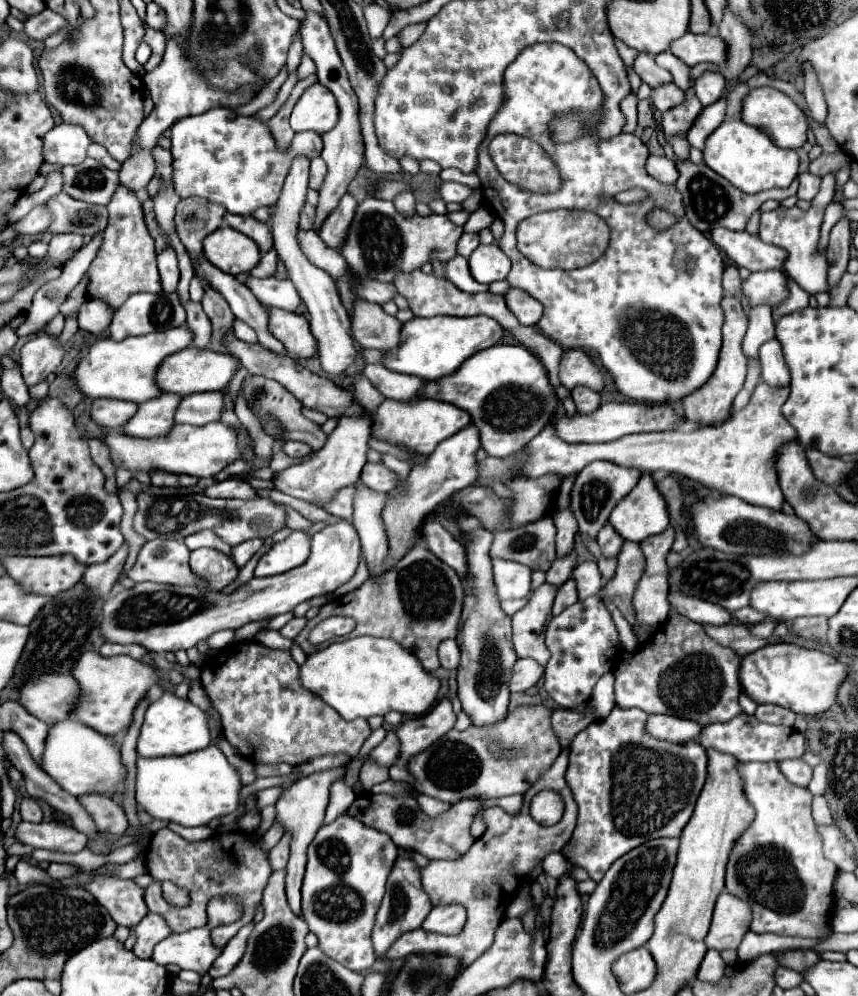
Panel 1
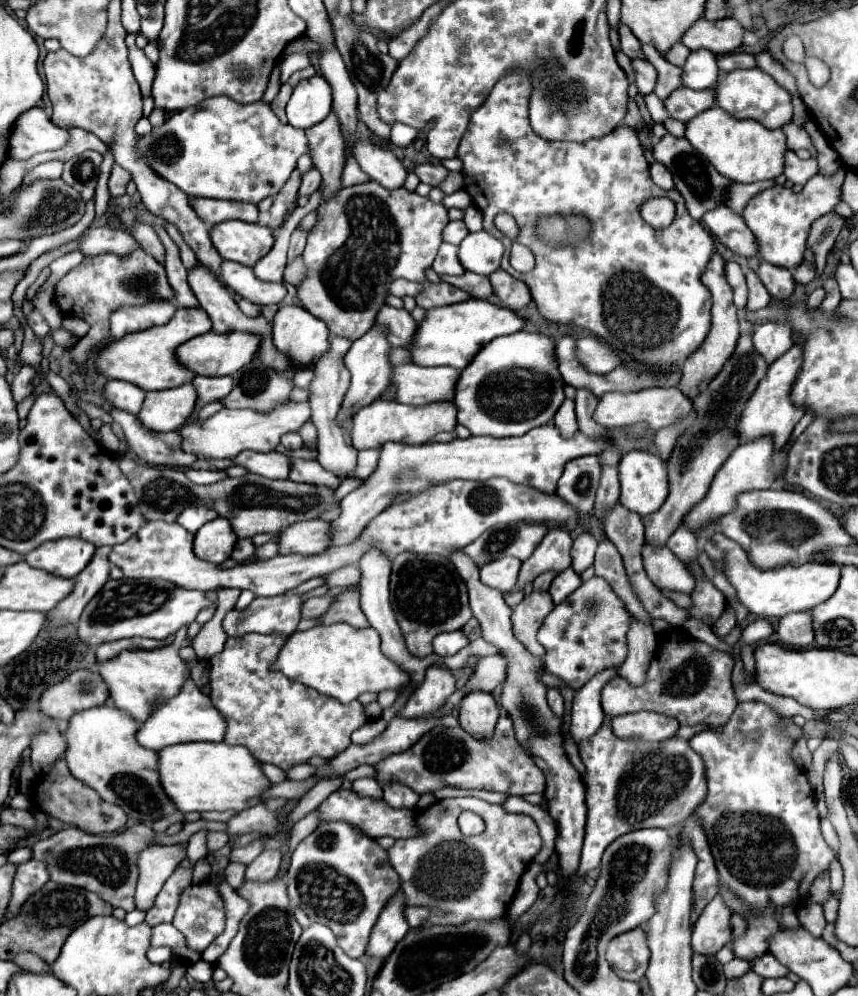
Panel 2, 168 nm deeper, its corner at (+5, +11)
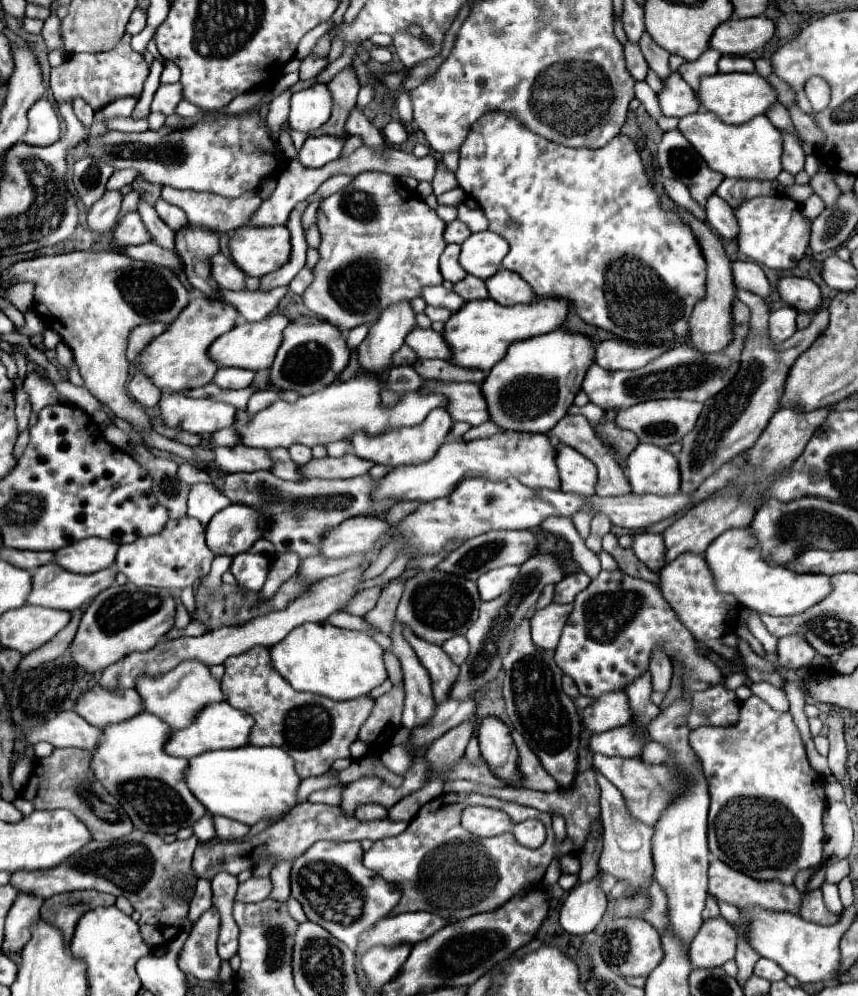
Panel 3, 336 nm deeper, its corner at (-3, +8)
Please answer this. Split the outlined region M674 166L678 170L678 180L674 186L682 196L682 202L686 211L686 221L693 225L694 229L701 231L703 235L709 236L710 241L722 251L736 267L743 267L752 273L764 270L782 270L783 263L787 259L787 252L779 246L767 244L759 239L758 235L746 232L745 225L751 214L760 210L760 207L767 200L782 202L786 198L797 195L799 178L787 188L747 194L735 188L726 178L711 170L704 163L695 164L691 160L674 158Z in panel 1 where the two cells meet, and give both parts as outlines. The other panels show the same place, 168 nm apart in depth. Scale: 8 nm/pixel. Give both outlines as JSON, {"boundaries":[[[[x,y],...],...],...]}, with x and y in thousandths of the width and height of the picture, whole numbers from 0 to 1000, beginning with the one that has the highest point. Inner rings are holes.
{"boundaries":[[[[786,159],[786,167],[790,171],[790,181],[786,187],[795,197],[795,203],[800,212],[800,222],[808,226],[809,230],[817,232],[819,236],[826,237],[832,229],[847,229],[847,231],[865,232],[873,222],[875,215],[886,211],[886,208],[894,201],[906,201],[911,203],[916,199],[929,196],[931,189],[931,179],[917,189],[903,190],[882,193],[882,195],[871,195],[857,189],[846,179],[829,171],[821,164],[810,165],[805,161],[794,161]]],[[[837,228],[828,232],[826,240],[858,268],[865,267],[876,274],[890,271],[913,272],[917,253],[908,247],[889,243],[883,236],[869,231]]]]}

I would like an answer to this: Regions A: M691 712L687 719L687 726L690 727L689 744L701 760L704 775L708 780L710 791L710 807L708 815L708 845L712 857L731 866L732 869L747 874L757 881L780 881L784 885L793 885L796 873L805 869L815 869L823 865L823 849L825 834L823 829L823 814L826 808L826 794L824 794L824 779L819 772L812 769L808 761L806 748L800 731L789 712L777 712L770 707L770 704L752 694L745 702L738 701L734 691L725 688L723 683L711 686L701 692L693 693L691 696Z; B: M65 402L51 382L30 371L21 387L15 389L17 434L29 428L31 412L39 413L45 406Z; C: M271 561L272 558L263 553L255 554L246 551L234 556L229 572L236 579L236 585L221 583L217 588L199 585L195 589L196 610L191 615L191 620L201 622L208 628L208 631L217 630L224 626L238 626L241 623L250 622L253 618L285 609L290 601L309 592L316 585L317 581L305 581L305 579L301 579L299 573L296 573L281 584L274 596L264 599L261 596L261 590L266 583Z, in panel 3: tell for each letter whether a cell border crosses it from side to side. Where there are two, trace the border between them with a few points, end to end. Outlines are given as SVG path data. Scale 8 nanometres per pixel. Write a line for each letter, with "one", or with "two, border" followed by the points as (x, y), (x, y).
A: two, border (741, 702), (738, 717), (733, 723), (729, 725), (699, 725), (691, 729)
B: two, border (22, 387), (27, 395), (31, 411)
C: two, border (236, 583), (253, 591), (260, 591)

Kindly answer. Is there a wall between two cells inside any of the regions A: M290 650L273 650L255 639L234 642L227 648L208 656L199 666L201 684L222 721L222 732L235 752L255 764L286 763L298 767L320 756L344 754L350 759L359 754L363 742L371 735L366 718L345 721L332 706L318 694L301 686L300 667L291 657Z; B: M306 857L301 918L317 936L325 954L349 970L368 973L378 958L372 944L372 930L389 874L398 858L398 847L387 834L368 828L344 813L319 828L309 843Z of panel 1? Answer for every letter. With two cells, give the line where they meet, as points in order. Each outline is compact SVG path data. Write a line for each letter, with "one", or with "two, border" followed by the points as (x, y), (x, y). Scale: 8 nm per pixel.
A: one
B: one

